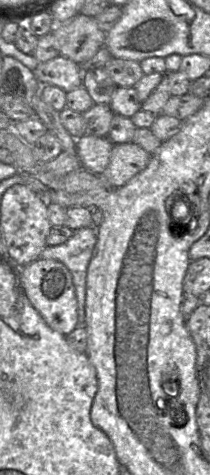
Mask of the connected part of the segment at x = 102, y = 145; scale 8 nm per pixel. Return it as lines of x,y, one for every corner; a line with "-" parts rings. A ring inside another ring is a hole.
83,135
76,140
76,153
81,166
100,175
109,164
114,143
108,137

